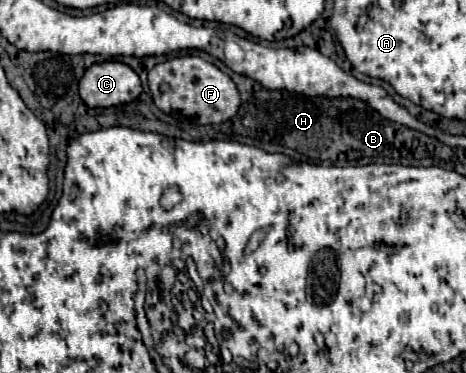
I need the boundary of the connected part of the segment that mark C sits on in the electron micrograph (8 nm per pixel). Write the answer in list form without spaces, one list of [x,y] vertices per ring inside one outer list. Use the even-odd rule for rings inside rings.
[[[122,62],[90,66],[80,78],[80,98],[92,108],[110,108],[134,102],[142,92],[138,74]]]

